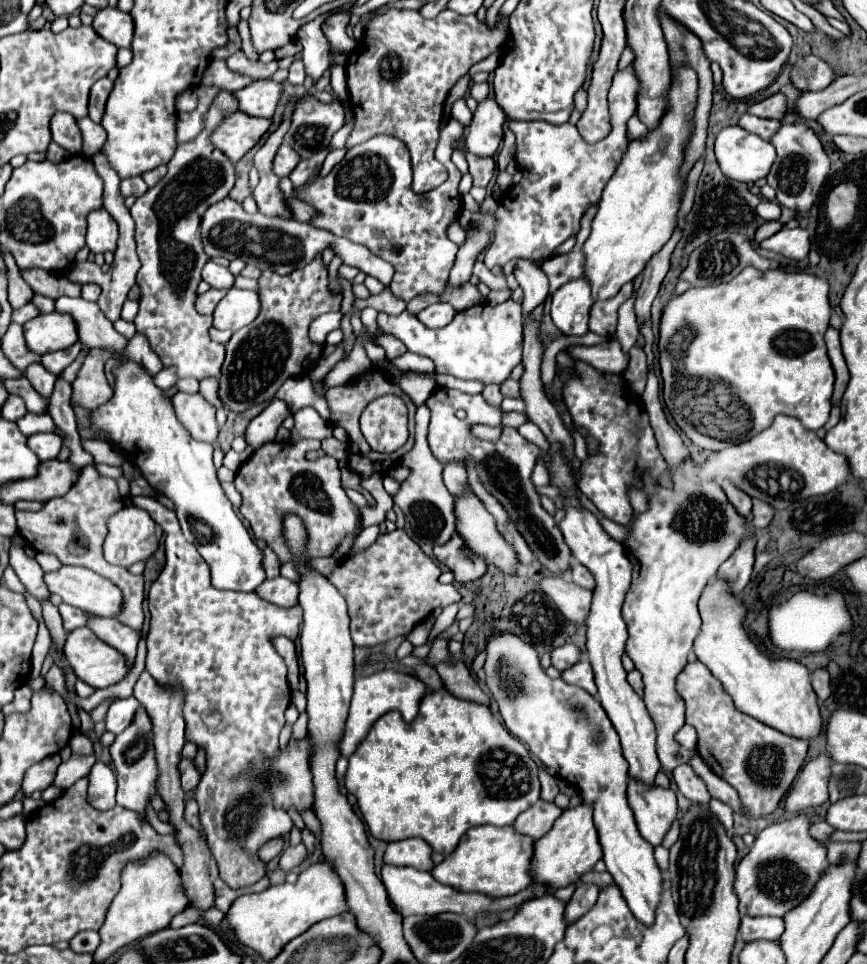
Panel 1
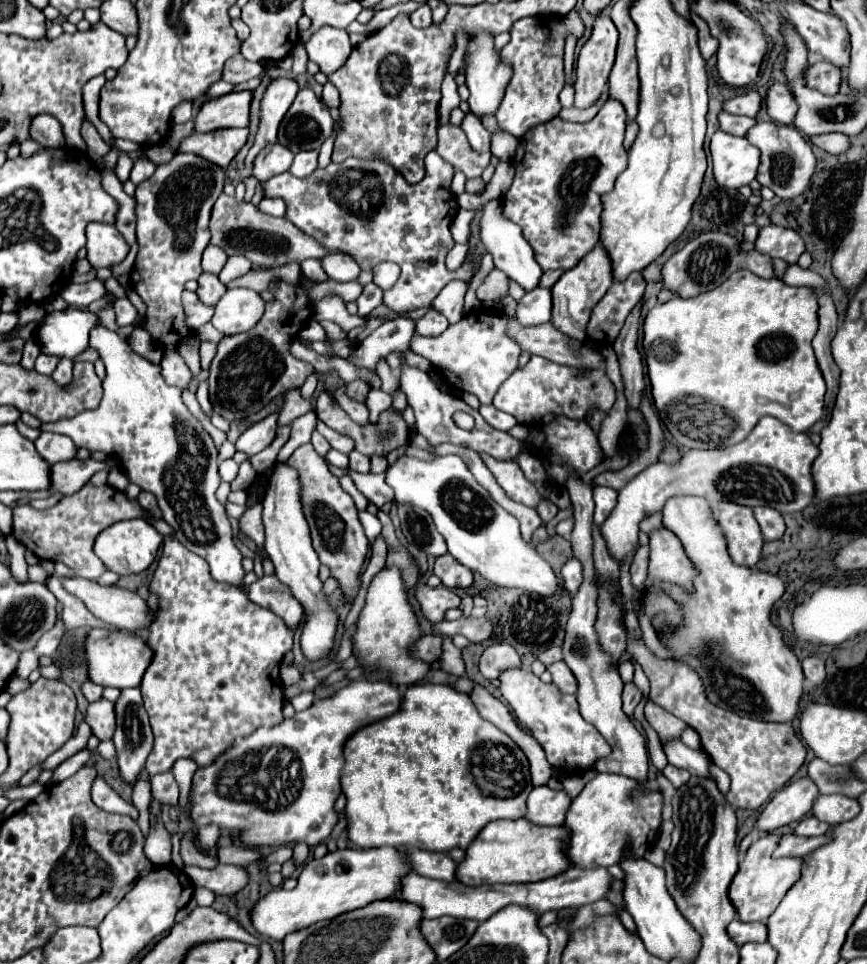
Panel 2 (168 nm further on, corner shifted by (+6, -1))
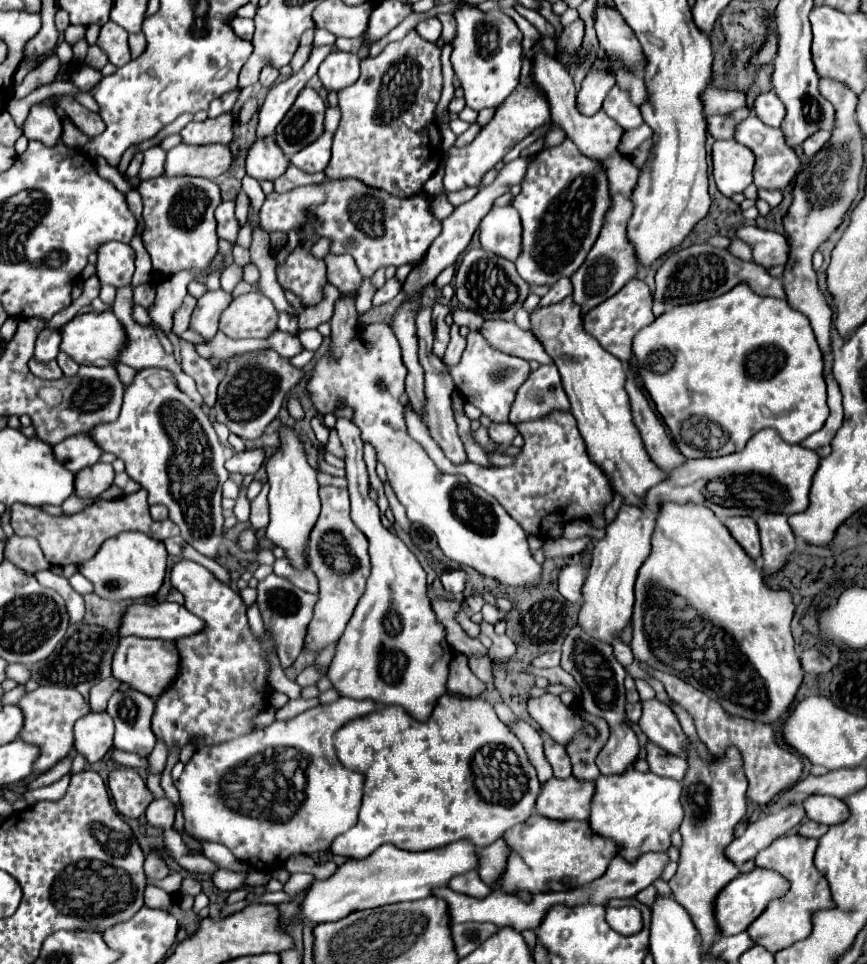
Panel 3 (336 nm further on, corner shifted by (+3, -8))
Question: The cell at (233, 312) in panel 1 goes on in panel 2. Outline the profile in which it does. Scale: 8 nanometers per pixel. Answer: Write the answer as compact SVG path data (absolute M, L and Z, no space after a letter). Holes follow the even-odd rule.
M227 289L215 305L213 327L225 335L249 331L263 315L265 301L253 289Z

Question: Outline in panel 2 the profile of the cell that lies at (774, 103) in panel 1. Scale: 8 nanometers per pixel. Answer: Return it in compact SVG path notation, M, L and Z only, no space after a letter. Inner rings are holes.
M751 91L747 95L737 95L729 101L725 101L723 109L733 115L745 115L745 117L757 117L761 109L761 97L757 91Z

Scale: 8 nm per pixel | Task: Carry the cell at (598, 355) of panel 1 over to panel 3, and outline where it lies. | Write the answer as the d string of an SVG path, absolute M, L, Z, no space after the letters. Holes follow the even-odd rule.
M486 320L480 332L486 340L490 340L494 348L500 348L500 352L508 352L510 356L518 356L524 360L538 360L540 364L552 362L536 336L530 330L518 328L514 322Z

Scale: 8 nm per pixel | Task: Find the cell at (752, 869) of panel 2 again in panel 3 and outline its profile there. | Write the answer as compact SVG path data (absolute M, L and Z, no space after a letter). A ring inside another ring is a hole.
M754 868L748 874L738 874L736 878L732 878L722 892L718 894L716 902L714 902L714 918L718 922L718 930L720 936L732 936L736 932L744 932L768 906L768 902L774 896L780 896L780 892L784 892L788 888L788 884L784 882L784 878L772 870L764 870L764 868Z

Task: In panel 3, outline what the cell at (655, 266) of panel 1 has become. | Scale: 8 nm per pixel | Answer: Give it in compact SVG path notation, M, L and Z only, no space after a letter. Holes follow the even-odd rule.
M628 370L628 382L626 382L626 390L630 394L630 402L632 402L632 416L634 416L634 424L638 426L642 440L646 444L646 450L650 454L650 458L664 470L670 472L670 468L678 468L680 464L684 464L684 456L680 454L680 450L672 444L666 428L662 426L662 422L658 420L658 416L652 412L646 396L642 394L642 390L637 384L636 376Z

